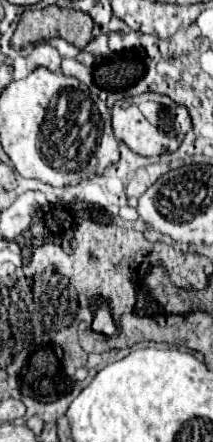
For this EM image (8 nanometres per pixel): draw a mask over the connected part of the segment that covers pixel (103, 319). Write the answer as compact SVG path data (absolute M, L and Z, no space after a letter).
M97 300L97 304L93 304L93 330L105 336L113 336L115 334L115 322L111 318L111 308L105 300Z

